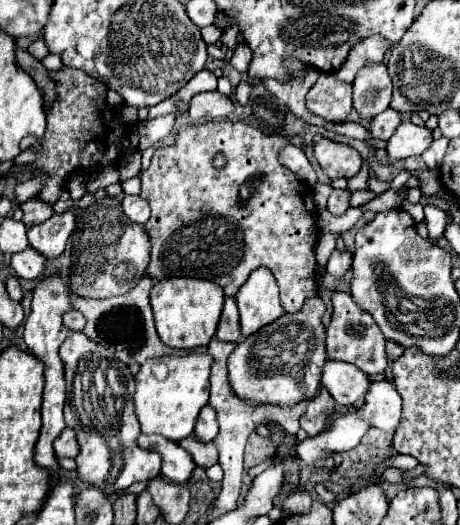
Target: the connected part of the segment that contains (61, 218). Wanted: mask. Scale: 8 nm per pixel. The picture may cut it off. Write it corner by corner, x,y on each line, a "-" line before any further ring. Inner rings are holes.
65,211
65,213
55,213
51,219
47,219
45,223
33,225
27,231
29,237
29,245
39,251
43,257
59,257
65,249
65,243
69,239
69,235
75,229
75,213
73,211

